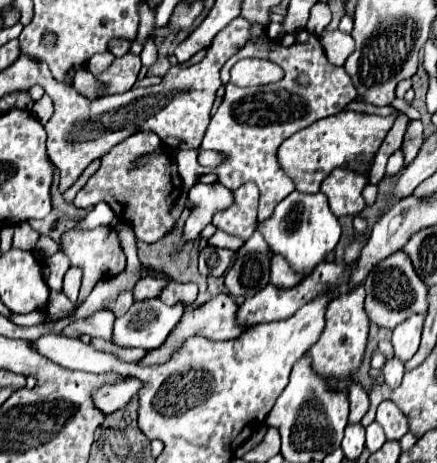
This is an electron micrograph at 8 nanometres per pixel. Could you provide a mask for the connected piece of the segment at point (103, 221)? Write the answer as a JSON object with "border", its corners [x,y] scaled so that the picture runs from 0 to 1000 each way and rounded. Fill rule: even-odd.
{"border":[[[224,438],[215,451],[201,456],[201,464],[183,477],[183,490],[192,495],[215,495],[229,486],[265,486],[265,469],[256,460],[256,451],[243,438]]]}

